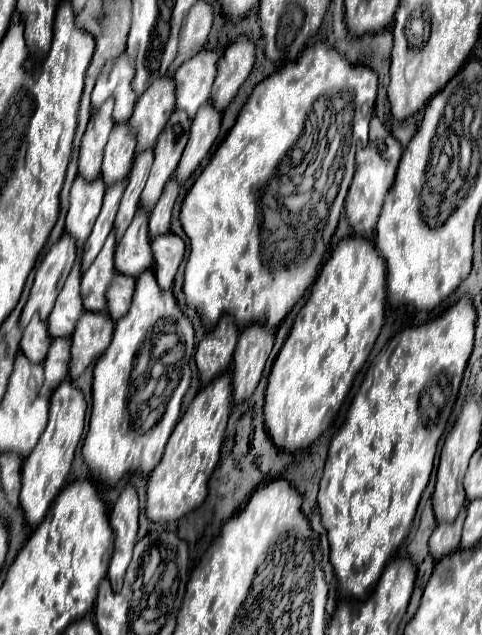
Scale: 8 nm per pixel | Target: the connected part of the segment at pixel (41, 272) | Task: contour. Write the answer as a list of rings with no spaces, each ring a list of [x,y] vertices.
[[[64,233],[60,241],[50,247],[50,251],[46,253],[44,261],[36,271],[28,303],[24,305],[24,311],[20,317],[22,329],[30,323],[34,313],[38,313],[40,319],[46,323],[74,261],[76,261],[76,241]]]

